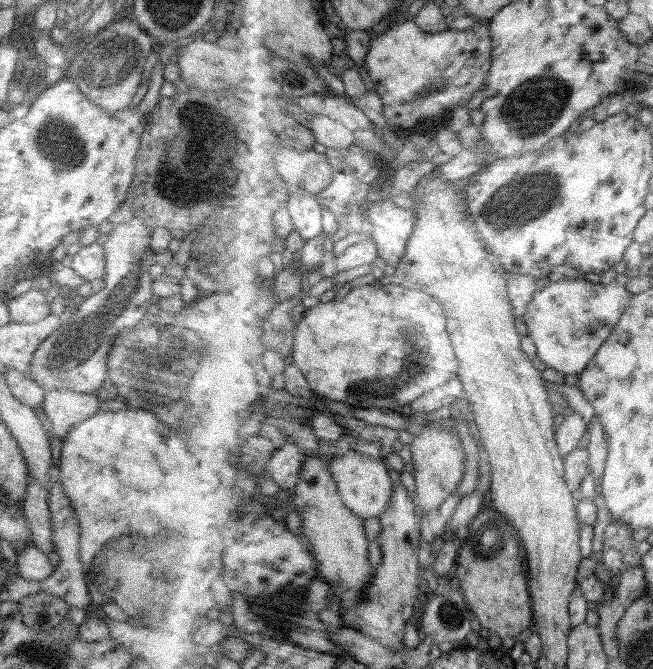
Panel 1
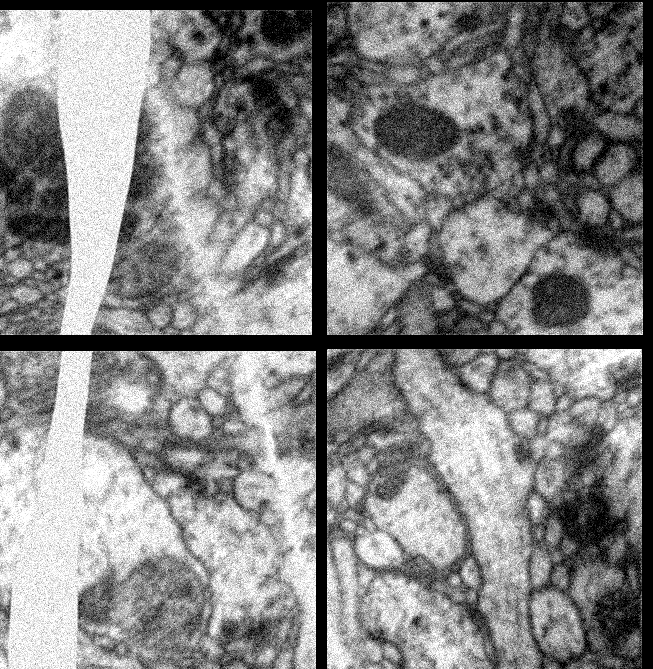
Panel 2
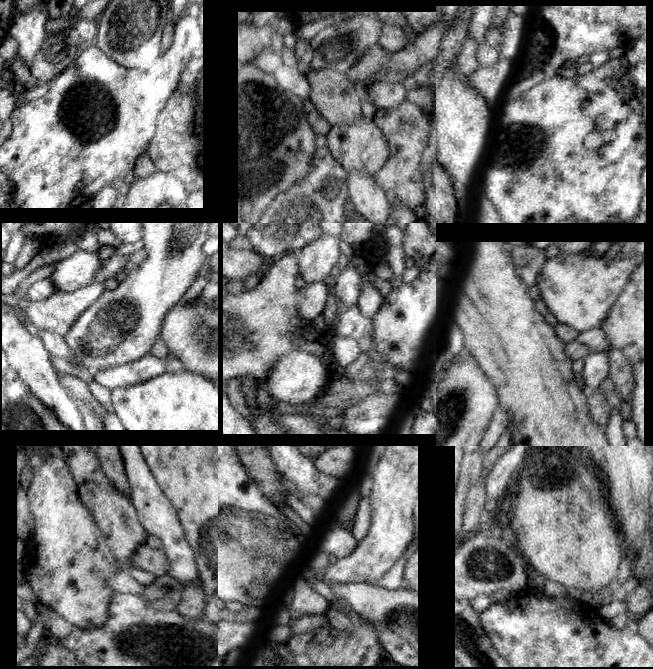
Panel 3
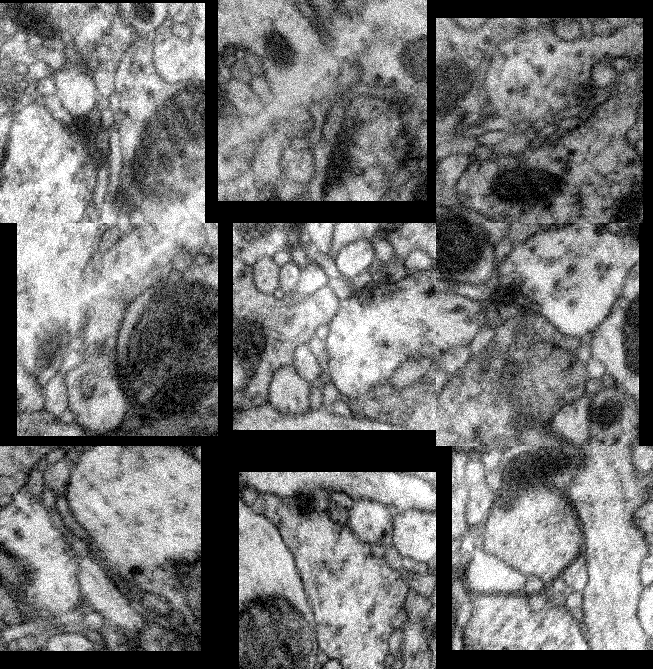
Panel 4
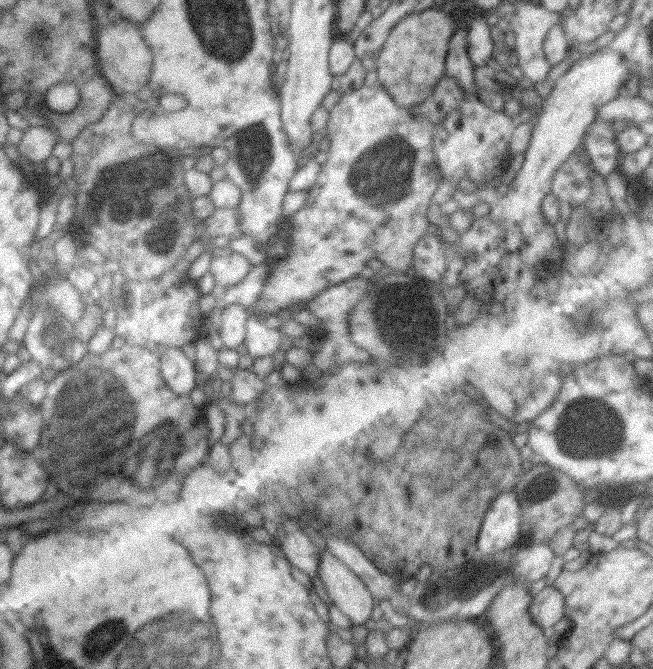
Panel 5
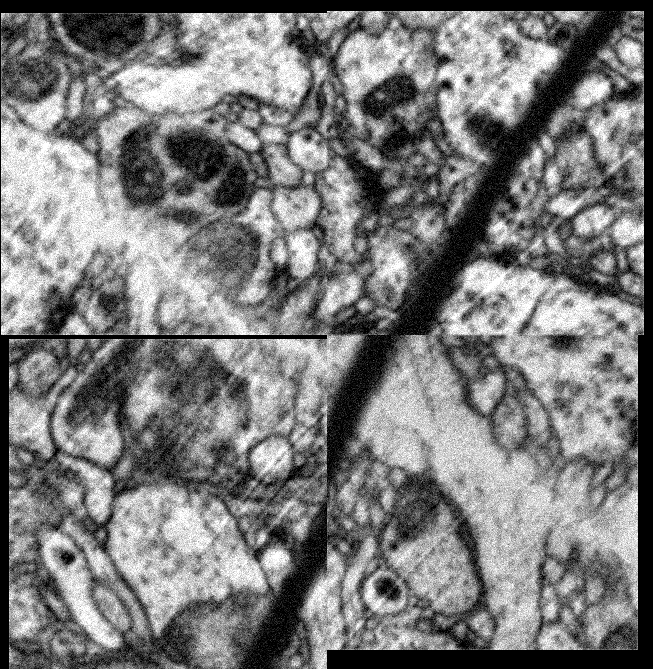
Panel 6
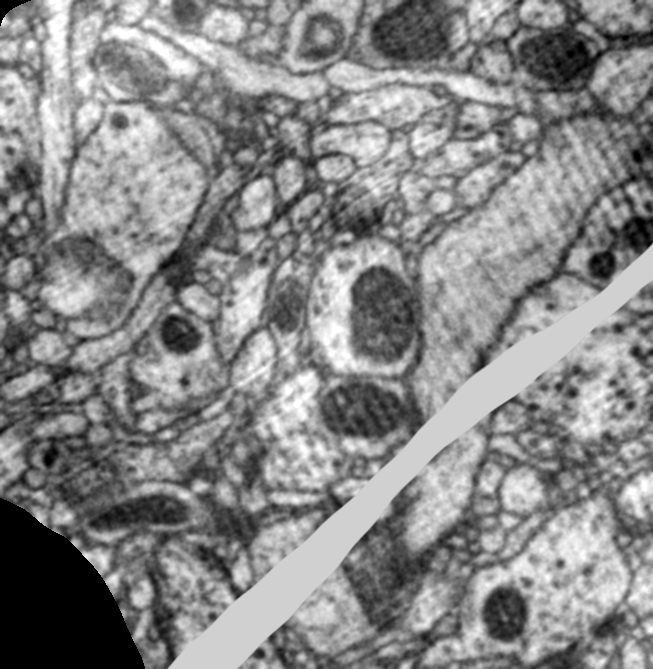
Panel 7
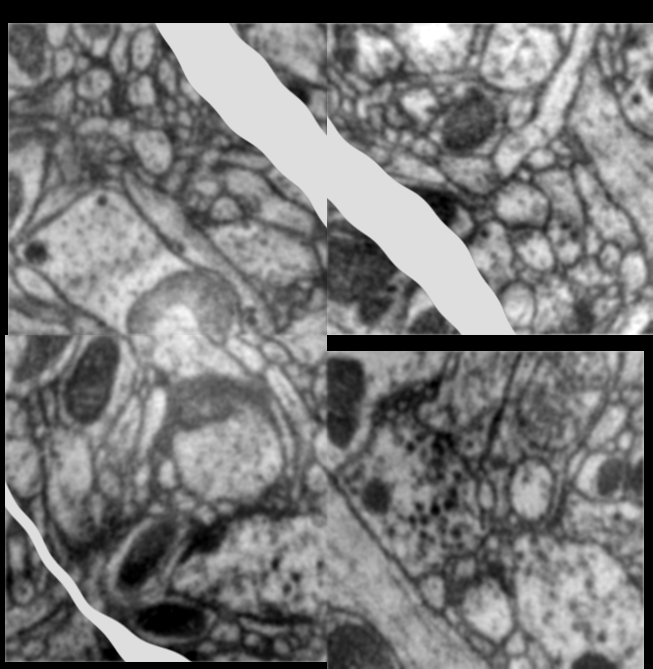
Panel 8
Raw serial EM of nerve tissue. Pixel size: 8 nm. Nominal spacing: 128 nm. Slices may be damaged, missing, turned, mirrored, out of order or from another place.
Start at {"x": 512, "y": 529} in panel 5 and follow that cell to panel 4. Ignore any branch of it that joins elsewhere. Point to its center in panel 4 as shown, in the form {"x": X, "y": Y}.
{"x": 571, "y": 422}

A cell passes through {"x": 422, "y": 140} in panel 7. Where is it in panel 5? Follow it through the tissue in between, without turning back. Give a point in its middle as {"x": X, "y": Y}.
{"x": 233, "y": 327}

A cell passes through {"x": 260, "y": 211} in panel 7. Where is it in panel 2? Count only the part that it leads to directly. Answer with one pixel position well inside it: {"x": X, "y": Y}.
{"x": 190, "y": 421}

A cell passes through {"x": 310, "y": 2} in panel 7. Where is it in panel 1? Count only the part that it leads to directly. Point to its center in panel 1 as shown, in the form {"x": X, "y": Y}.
{"x": 75, "y": 360}

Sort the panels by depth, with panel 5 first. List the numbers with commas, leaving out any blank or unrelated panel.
5, 4, 2, 6, 1, 3, 8, 7

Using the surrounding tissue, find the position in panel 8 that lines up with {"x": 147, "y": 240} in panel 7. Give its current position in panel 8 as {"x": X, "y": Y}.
{"x": 146, "y": 249}

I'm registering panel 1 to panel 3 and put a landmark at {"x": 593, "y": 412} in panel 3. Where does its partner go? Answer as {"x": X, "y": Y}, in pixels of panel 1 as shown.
{"x": 567, "y": 469}

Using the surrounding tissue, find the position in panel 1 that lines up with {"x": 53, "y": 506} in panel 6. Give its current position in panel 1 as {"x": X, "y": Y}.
{"x": 22, "y": 431}

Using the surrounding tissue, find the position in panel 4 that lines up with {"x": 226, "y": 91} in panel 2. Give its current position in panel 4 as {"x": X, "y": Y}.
{"x": 347, "y": 100}

